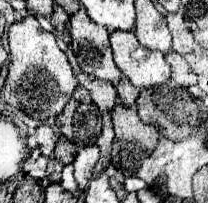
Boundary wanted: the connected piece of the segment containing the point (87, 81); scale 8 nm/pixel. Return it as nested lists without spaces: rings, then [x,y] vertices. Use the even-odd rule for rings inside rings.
[[[78,74],[80,84],[90,92],[92,102],[102,110],[102,112],[110,112],[116,104],[118,104],[118,92],[110,82],[102,82],[96,80],[88,74]]]

